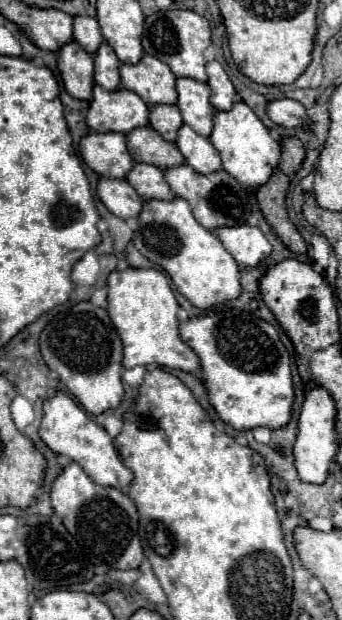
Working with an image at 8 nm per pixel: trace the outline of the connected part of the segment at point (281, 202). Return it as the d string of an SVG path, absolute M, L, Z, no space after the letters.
M274 169L272 177L264 185L258 187L256 201L260 205L264 219L274 229L274 233L282 239L282 243L294 253L306 253L308 247L286 213L288 183L290 183L290 179L280 169Z

